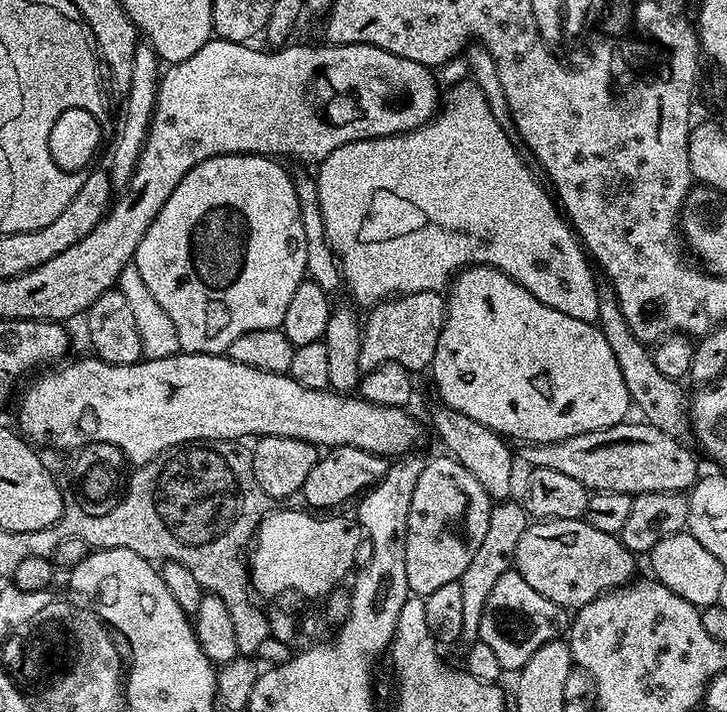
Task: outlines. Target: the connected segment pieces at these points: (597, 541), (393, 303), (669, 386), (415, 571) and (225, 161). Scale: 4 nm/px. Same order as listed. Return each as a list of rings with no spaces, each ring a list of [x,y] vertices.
[[[582,518],[541,520],[529,523],[522,534],[516,547],[514,568],[534,586],[534,590],[538,590],[538,594],[565,610],[575,610],[603,592],[629,583],[637,575],[636,560],[637,557],[620,543],[619,535],[594,530],[594,526]]]
[[[411,292],[405,296],[391,297],[373,307],[366,316],[362,328],[364,341],[362,354],[358,354],[358,366],[361,373],[374,370],[386,362],[401,364],[413,374],[427,369],[431,365],[438,338],[442,334],[446,300],[440,292]]]
[[[604,286],[599,289],[600,305],[598,306],[598,324],[600,333],[610,342],[610,350],[614,350],[614,358],[618,362],[618,370],[622,370],[622,382],[626,384],[628,399],[633,405],[640,407],[640,412],[647,423],[654,425],[658,430],[666,434],[679,437],[680,415],[686,412],[686,396],[680,389],[677,381],[666,378],[666,374],[658,371],[654,366],[654,358],[649,345],[643,344],[633,334],[626,318],[620,309],[620,303],[616,300],[611,287]]]
[[[440,454],[437,460],[429,459],[425,463],[422,474],[418,478],[418,487],[414,490],[414,502],[410,502],[410,518],[406,526],[406,582],[409,593],[425,597],[434,594],[434,590],[438,590],[442,586],[455,584],[459,581],[461,574],[470,566],[470,558],[474,558],[474,550],[478,550],[478,546],[482,546],[482,538],[486,535],[486,526],[490,522],[492,506],[493,501],[487,490],[478,482],[478,478],[474,478],[474,474],[470,474],[470,470],[466,470],[466,466],[462,466],[451,456]]]
[[[226,154],[203,160],[194,170],[178,182],[178,186],[166,198],[166,206],[158,210],[158,214],[150,222],[150,230],[138,242],[135,266],[142,279],[146,282],[147,289],[154,294],[155,301],[166,310],[174,328],[177,330],[178,342],[184,352],[201,352],[211,356],[227,353],[234,338],[242,338],[242,334],[250,334],[250,330],[270,330],[280,328],[286,318],[286,306],[290,306],[290,298],[294,298],[294,290],[306,278],[306,230],[302,230],[302,210],[298,206],[296,193],[296,180],[288,177],[288,172],[283,168],[279,159],[271,156],[255,156],[254,154]]]

